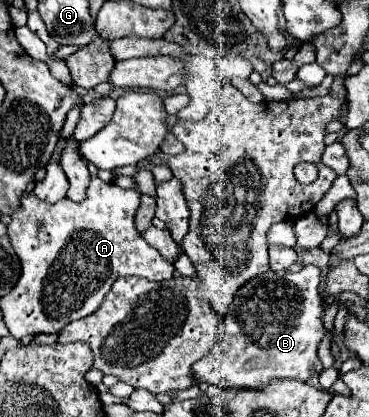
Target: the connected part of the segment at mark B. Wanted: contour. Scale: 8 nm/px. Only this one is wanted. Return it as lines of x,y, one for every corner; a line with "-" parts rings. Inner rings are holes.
311,265
311,273
309,271
299,271
299,273
273,273
273,271
267,271
267,273
263,273
263,275
259,275
259,277
255,277
255,279
251,279
249,283
245,283
239,291
237,291
237,295
235,295
235,299
233,299
233,303
231,303
231,307
229,307
229,313
227,313
227,317
223,319
223,337
221,337
221,341
203,357
203,359
199,359
197,363
195,363
195,367
193,367
193,371
195,371
195,379
201,383
201,381
205,381
205,383
211,383
211,385
215,385
215,387
219,387
219,389
263,389
263,387
267,387
273,379
295,379
295,381
307,381
309,377
313,377
313,375
319,375
321,371
323,371
323,365
321,365
321,361
319,361
319,357
317,357
317,345
319,345
319,341
323,339
323,335
325,335
325,329
323,329
323,323
321,323
321,315
323,315
323,301
321,301
321,295
319,295
319,267
315,267
315,265

